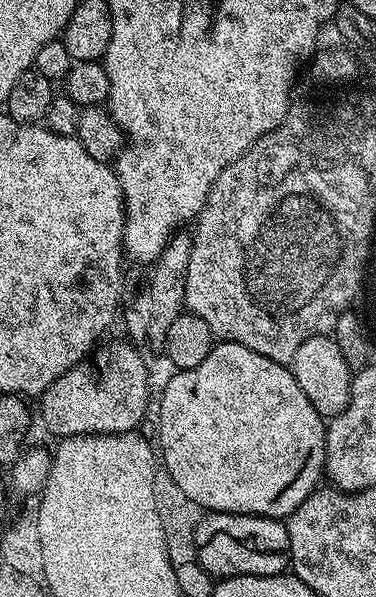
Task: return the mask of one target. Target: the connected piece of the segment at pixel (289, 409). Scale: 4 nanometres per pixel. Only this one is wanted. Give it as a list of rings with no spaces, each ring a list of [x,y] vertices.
[[[223,341],[214,344],[211,355],[207,355],[207,359],[203,359],[203,363],[199,363],[199,367],[195,367],[194,369],[183,369],[174,372],[172,375],[174,377],[166,383],[165,390],[161,393],[161,449],[159,445],[159,457],[163,462],[163,469],[170,473],[172,479],[174,479],[174,483],[178,485],[183,496],[189,496],[194,503],[205,511],[212,511],[214,513],[252,513],[255,517],[276,517],[278,519],[285,519],[288,518],[290,513],[294,513],[296,509],[312,495],[314,489],[318,488],[320,481],[317,480],[322,480],[323,470],[325,468],[325,431],[327,425],[321,413],[315,411],[315,407],[311,407],[311,399],[307,399],[307,395],[303,395],[303,387],[299,387],[299,383],[295,379],[292,368],[267,359],[267,355],[259,355],[259,351],[251,351],[251,347],[243,347],[239,343]]]

